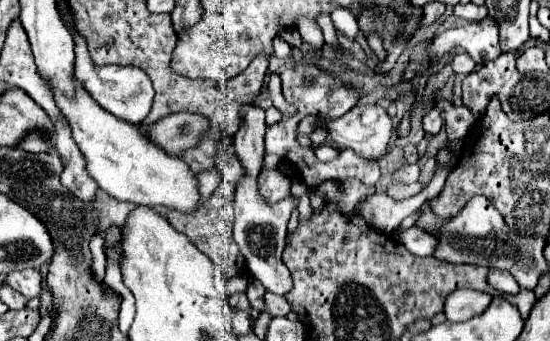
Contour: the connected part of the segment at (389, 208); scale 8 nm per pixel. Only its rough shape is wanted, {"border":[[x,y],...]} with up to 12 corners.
{"border":[[446,147],[438,151],[438,169],[428,189],[396,201],[384,193],[360,205],[376,231],[392,233],[410,213],[442,193],[448,163]]}

